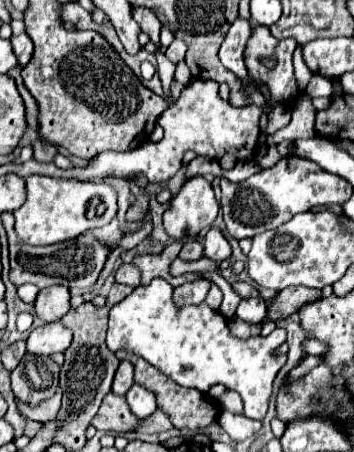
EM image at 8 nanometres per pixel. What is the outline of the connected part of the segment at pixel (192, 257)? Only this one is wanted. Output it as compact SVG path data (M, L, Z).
M187 241L187 243L183 243L179 257L183 261L197 261L203 257L203 245L199 241Z

